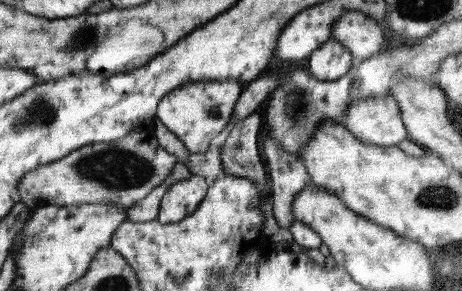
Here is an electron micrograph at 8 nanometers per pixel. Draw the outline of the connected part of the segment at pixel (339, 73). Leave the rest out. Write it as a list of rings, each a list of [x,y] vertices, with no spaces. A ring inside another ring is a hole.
[[[328,39],[309,54],[308,70],[320,82],[342,78],[350,68],[351,54],[337,40]]]

